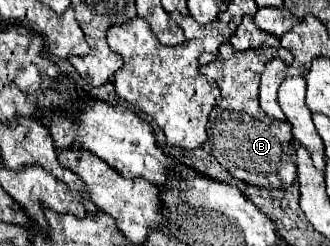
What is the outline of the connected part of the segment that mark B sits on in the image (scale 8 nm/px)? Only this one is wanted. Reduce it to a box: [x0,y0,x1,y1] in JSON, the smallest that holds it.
[201,42,295,188]

